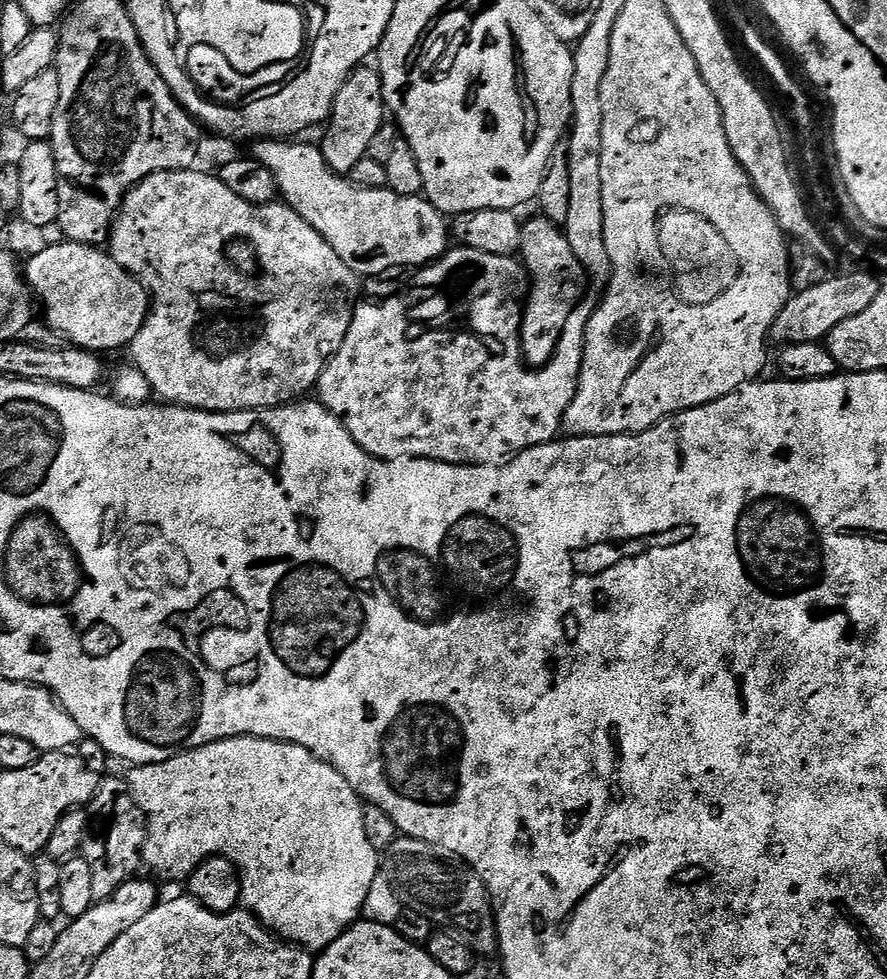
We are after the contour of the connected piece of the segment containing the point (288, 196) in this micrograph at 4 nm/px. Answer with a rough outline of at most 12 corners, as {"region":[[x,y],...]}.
{"region":[[315,143],[251,159],[357,277],[420,270],[450,247],[423,195],[355,188]]}

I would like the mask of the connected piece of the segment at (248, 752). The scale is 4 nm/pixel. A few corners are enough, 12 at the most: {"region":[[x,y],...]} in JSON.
{"region":[[232,736],[126,779],[143,863],[225,856],[313,954],[382,860],[333,764]]}

